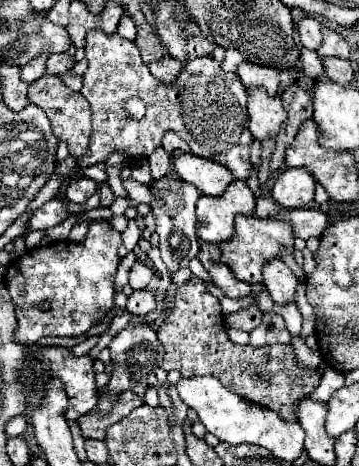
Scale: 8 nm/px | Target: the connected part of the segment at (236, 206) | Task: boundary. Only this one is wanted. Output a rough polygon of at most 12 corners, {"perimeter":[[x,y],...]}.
{"perimeter":[[244,181],[198,199],[196,233],[216,245],[236,235],[234,217],[254,215]]}

